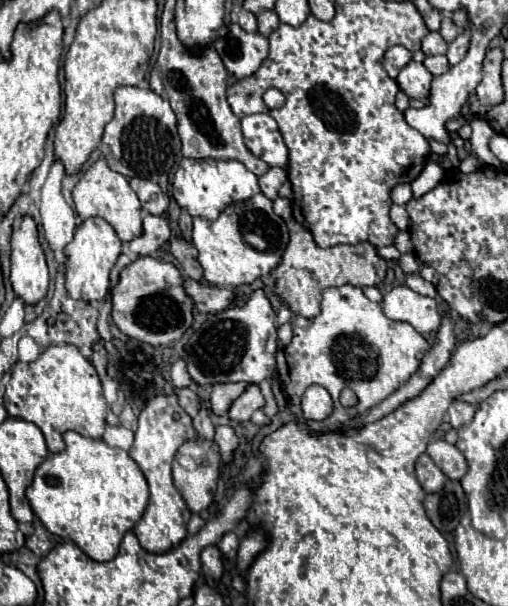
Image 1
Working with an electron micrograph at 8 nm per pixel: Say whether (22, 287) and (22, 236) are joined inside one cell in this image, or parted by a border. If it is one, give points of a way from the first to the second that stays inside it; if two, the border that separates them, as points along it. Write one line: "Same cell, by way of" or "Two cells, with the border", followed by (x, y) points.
Same cell, by way of (27, 258)

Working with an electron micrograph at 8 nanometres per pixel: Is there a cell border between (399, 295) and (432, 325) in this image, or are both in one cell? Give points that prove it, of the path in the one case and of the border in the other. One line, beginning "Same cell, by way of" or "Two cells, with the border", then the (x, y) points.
Same cell, by way of (415, 312)

